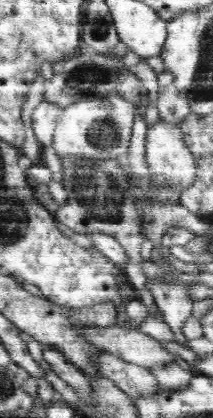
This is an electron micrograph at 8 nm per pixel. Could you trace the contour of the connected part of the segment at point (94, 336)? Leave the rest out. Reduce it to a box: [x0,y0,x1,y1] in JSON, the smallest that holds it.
[78,326,175,370]

